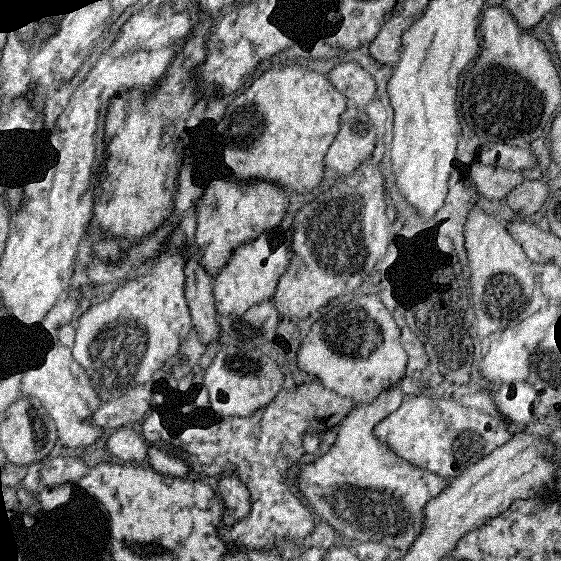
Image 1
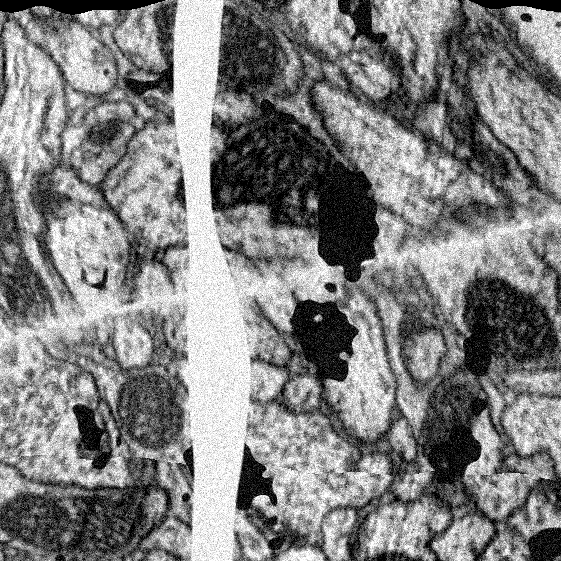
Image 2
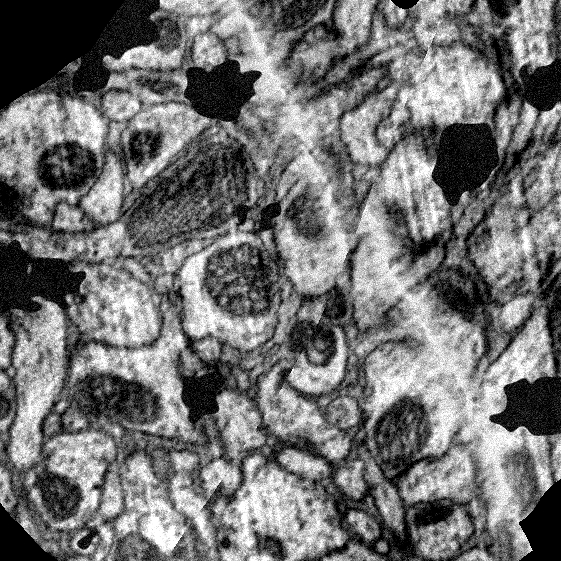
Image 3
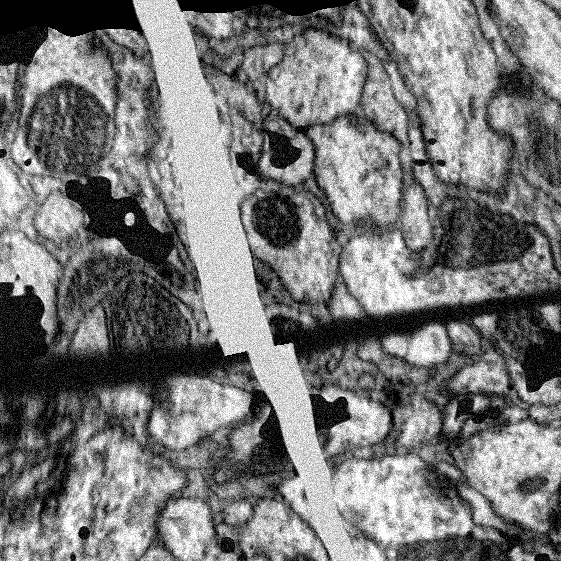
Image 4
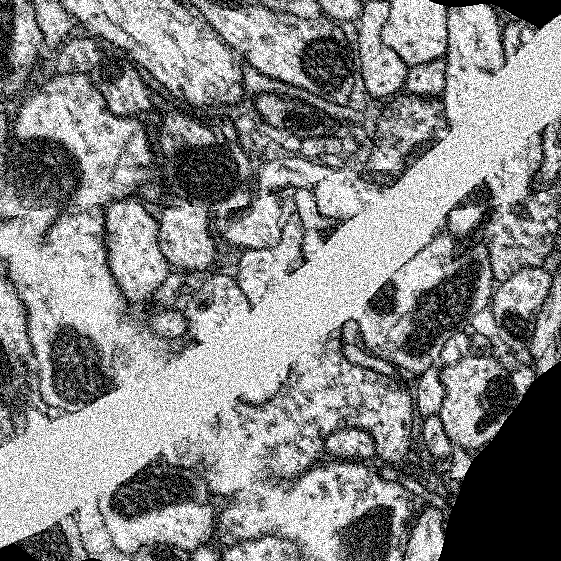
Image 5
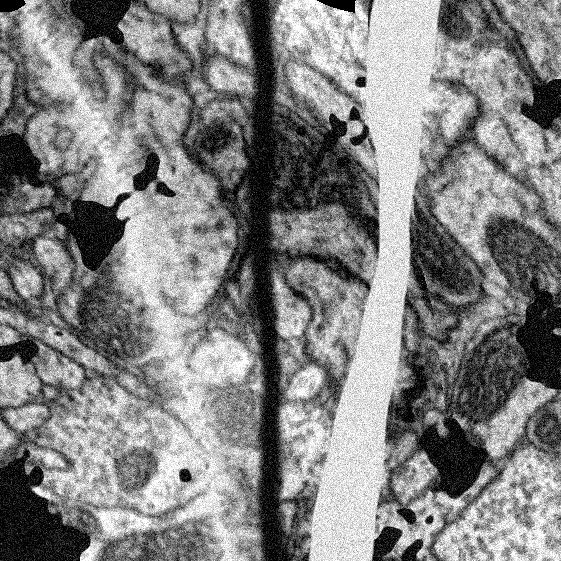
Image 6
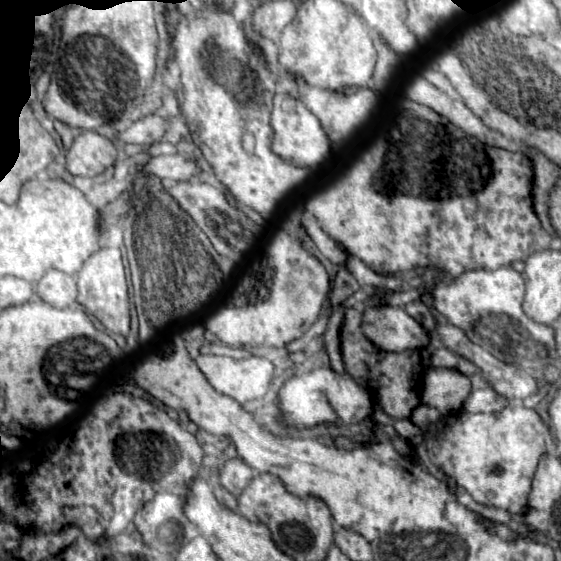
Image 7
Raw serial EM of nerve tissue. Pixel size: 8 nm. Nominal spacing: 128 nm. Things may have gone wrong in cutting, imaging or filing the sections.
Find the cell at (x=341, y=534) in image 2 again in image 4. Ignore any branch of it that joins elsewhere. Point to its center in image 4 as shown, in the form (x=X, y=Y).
(x=425, y=424)

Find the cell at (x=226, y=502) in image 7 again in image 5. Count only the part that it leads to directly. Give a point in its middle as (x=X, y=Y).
(x=479, y=346)

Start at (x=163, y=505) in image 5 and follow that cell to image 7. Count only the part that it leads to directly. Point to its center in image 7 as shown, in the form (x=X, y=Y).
(x=553, y=281)

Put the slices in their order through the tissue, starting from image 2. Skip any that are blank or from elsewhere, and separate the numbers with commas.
2, 6, 5, 1, 3, 4, 7

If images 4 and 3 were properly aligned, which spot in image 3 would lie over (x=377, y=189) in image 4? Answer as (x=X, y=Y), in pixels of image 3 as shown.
(x=434, y=193)

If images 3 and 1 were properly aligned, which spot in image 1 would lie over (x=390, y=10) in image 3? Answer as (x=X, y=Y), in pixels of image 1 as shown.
(x=403, y=40)

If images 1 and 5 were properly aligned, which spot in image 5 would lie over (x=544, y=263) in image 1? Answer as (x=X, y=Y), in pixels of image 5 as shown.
(x=328, y=7)

